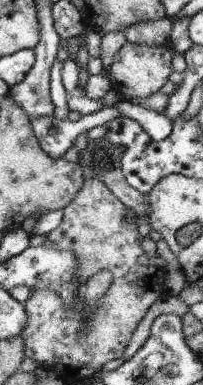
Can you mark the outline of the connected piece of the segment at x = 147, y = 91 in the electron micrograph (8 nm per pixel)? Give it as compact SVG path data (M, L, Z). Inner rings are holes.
M128 40L117 52L111 63L110 77L113 81L113 89L121 97L148 98L167 83L169 75L173 73L172 55L175 53L169 42L164 45L151 46L131 43Z

